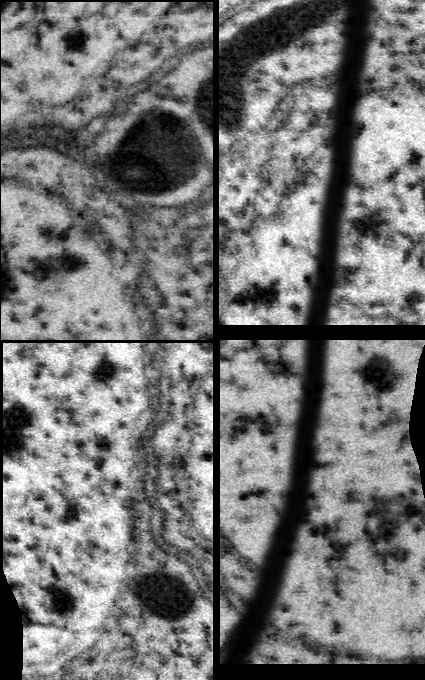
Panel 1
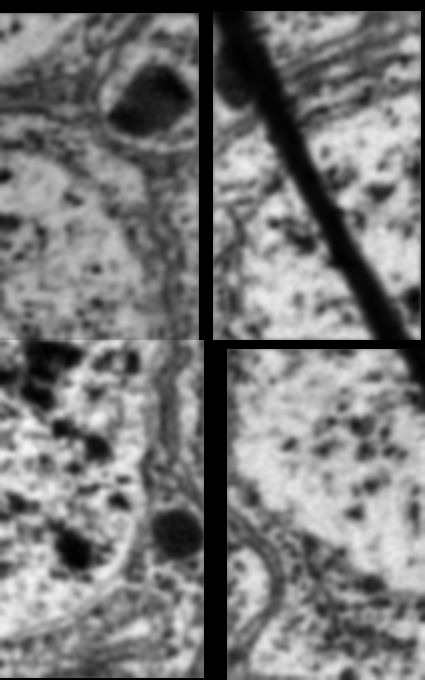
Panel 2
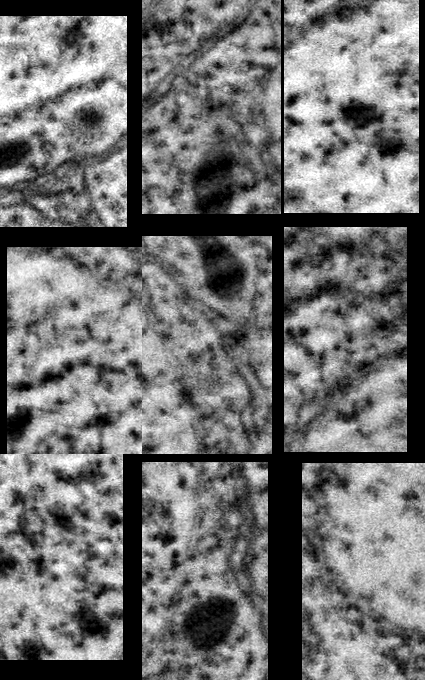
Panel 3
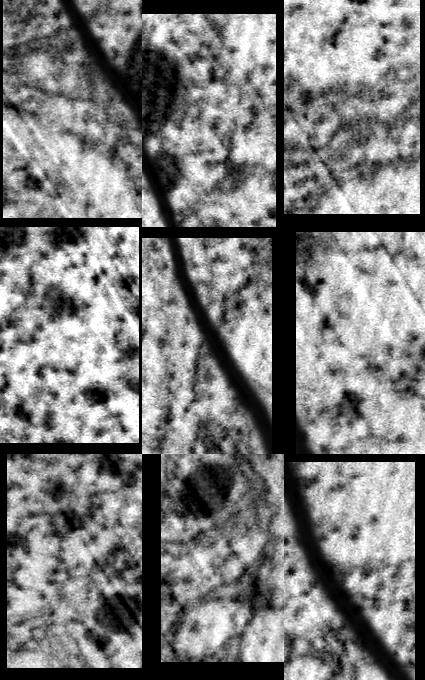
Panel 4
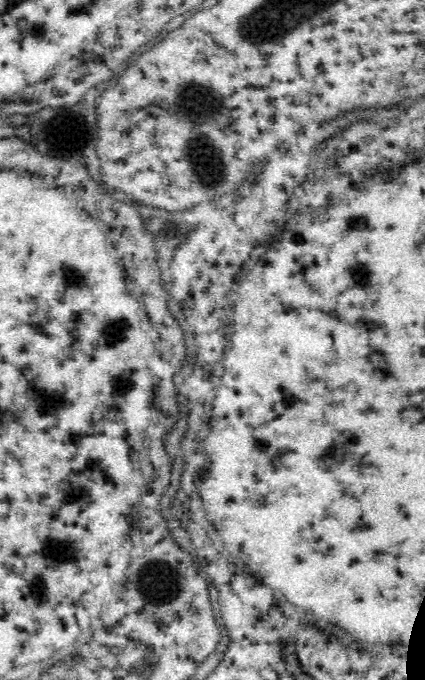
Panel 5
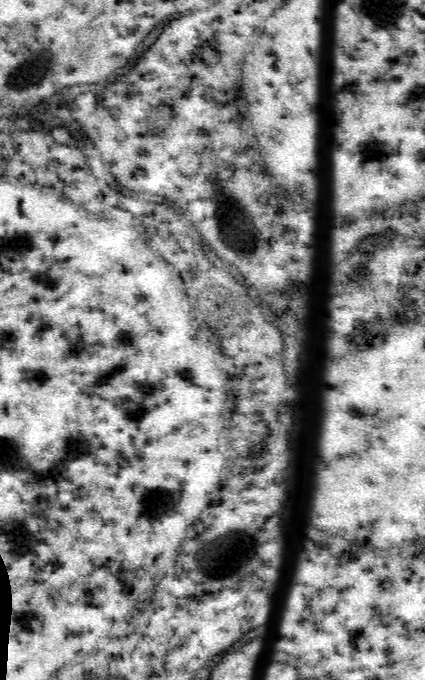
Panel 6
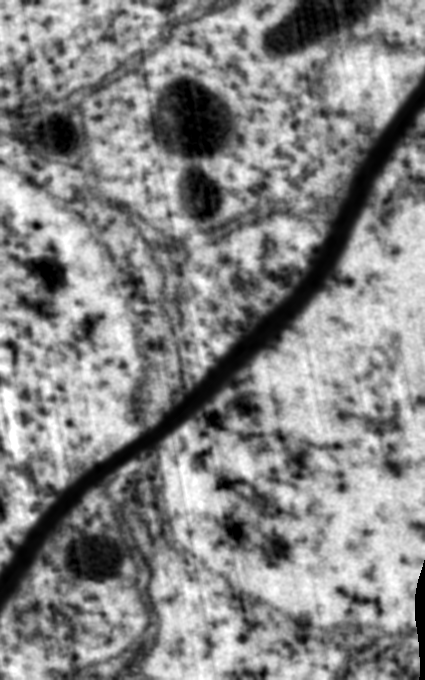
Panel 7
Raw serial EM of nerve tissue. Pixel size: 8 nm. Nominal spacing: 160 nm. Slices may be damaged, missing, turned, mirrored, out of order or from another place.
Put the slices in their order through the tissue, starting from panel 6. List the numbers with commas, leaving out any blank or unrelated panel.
6, 3, 4, 7, 5, 2, 1

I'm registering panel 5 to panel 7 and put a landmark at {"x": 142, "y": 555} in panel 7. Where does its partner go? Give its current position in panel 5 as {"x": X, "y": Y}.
{"x": 218, "y": 566}

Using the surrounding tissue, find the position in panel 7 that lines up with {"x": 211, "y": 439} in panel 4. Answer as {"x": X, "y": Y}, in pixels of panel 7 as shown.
{"x": 146, "y": 479}

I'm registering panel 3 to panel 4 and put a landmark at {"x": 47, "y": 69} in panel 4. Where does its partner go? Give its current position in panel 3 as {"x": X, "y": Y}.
{"x": 62, "y": 207}

